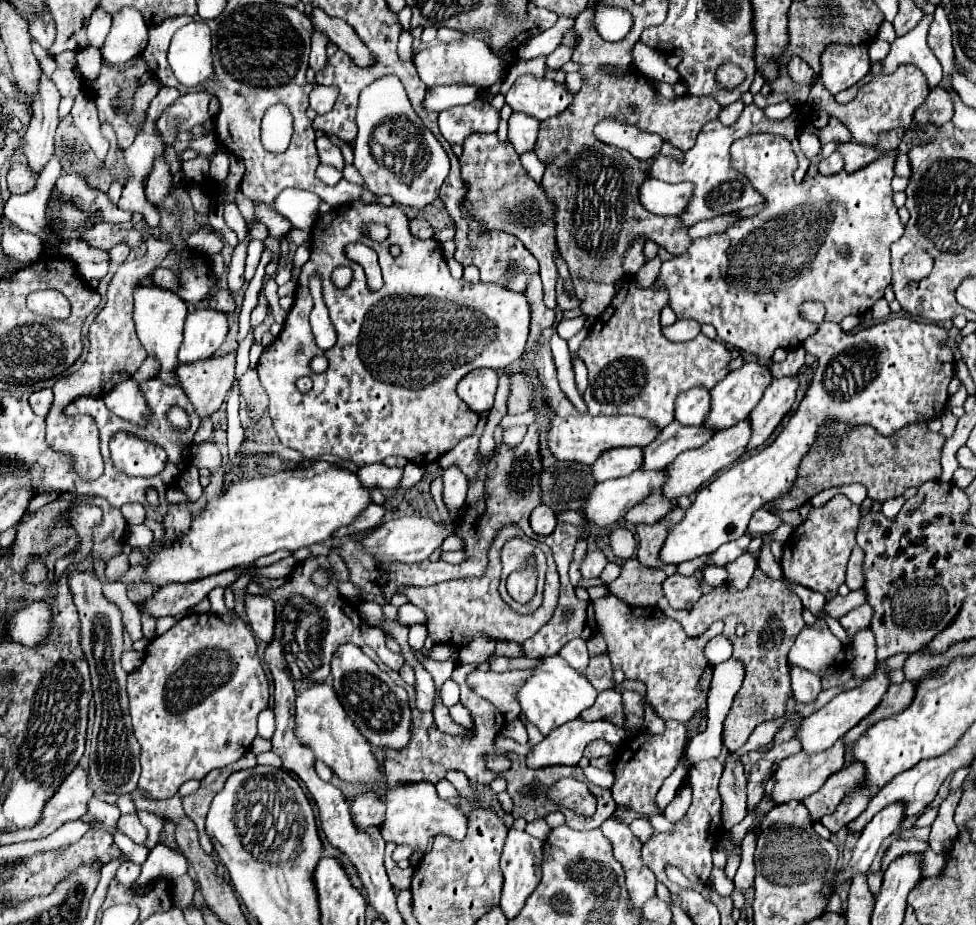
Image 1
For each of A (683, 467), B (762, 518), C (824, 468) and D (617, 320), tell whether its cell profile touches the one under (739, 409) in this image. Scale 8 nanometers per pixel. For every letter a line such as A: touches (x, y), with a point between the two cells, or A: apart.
A: touches (732, 425)
B: apart
C: apart
D: touches (721, 379)

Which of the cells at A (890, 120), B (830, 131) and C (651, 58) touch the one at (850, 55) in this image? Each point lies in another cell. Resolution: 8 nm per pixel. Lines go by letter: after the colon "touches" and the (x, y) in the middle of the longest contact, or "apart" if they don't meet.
A: touches (826, 88)
B: apart
C: apart

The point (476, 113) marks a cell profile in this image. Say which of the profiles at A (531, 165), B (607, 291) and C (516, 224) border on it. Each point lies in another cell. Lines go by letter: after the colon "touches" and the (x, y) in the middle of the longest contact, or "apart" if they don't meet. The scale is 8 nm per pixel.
A: apart
B: apart
C: touches (478, 131)

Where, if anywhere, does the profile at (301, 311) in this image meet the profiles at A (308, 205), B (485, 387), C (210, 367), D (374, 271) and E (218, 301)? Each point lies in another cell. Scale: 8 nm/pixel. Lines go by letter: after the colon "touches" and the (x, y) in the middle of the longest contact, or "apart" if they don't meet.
A: touches (314, 222)
B: touches (462, 378)
C: apart
D: touches (363, 267)
E: apart

